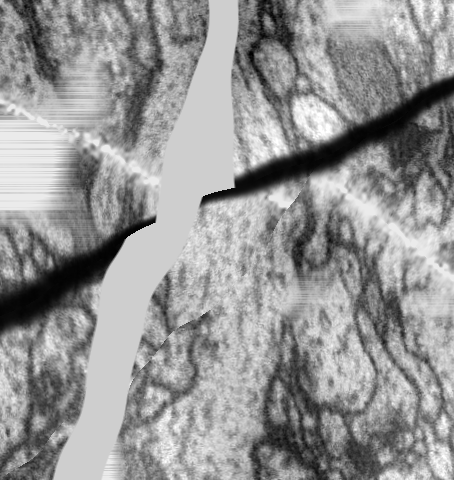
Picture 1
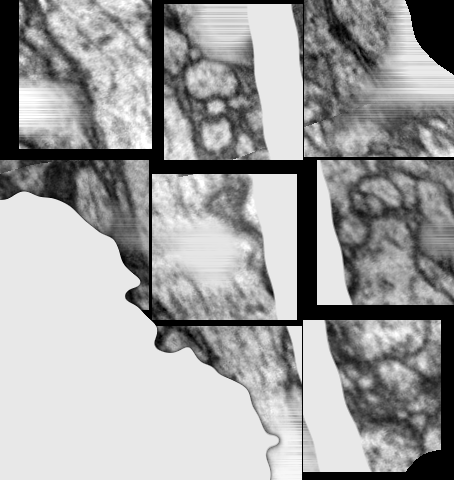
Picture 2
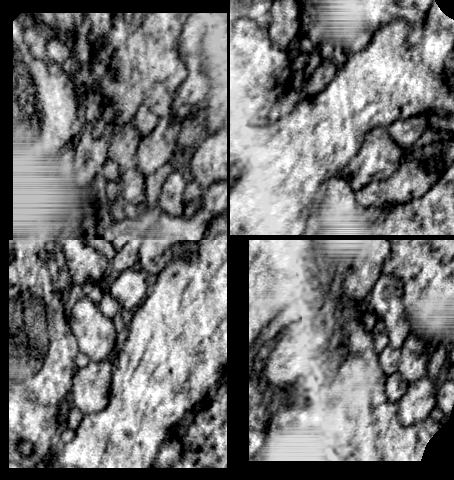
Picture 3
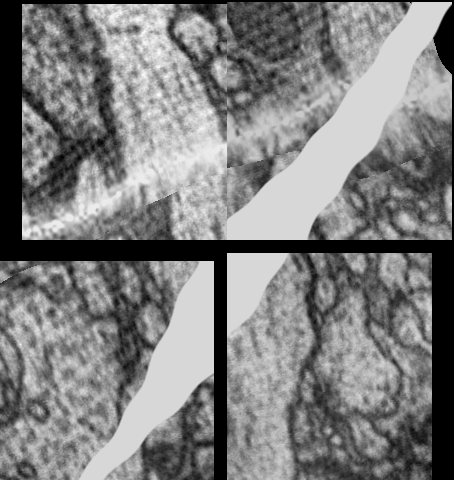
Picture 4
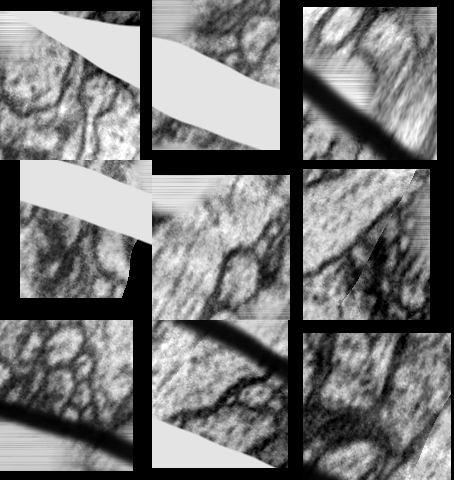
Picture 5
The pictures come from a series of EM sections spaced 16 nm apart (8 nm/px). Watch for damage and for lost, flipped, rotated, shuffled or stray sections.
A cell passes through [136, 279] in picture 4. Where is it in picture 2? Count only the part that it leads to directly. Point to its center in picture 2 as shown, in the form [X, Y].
[144, 295]

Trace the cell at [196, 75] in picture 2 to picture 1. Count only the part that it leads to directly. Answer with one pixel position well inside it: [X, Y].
[312, 119]

